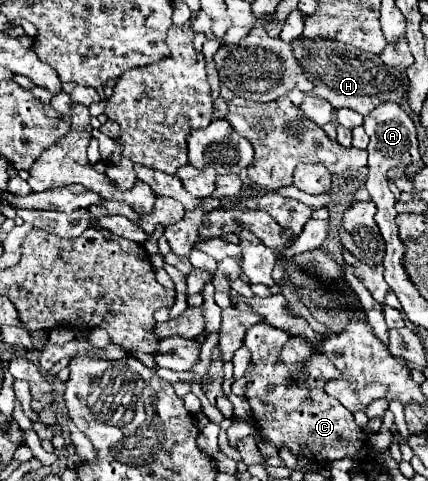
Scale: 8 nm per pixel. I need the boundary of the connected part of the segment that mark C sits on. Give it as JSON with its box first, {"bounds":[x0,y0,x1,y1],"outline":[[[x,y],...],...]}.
{"bounds":[244,323,366,465],"outline":[[[268,323],[252,325],[246,331],[244,345],[252,353],[252,369],[248,373],[246,383],[246,399],[252,407],[254,425],[260,429],[262,437],[274,447],[280,449],[282,445],[286,445],[294,455],[304,455],[308,459],[320,461],[320,465],[322,461],[330,463],[334,459],[354,457],[366,445],[366,435],[356,425],[354,415],[324,391],[326,381],[338,377],[340,371],[332,367],[326,355],[318,353],[306,361],[310,377],[296,379],[286,369],[286,365],[278,361],[278,355],[288,339],[288,333],[276,327],[268,327]]]}

